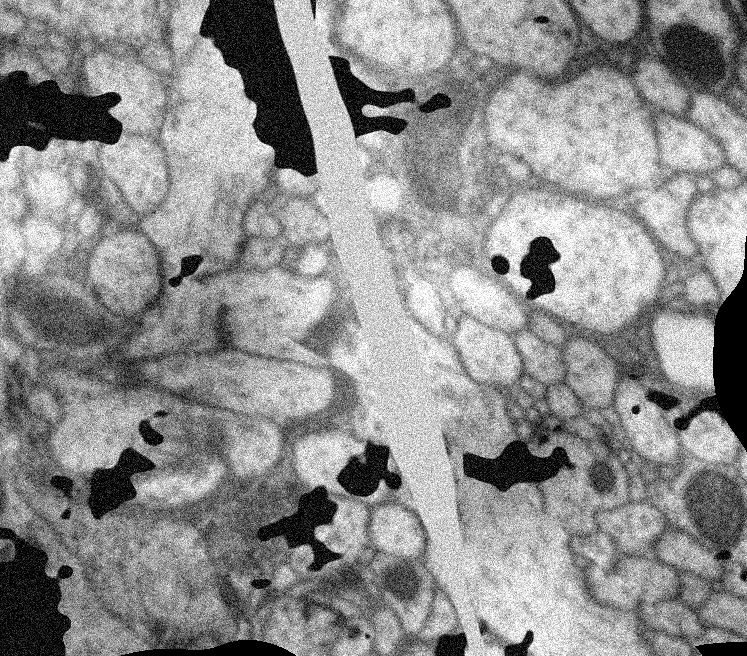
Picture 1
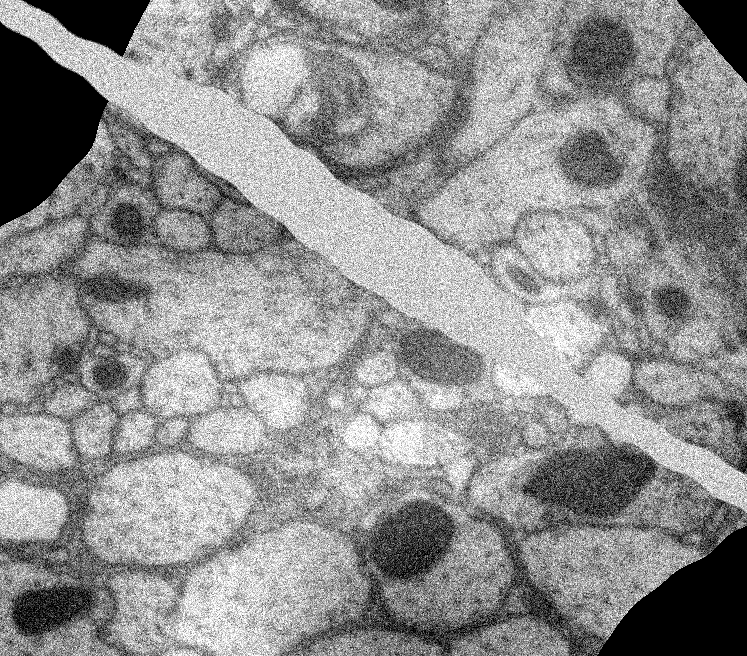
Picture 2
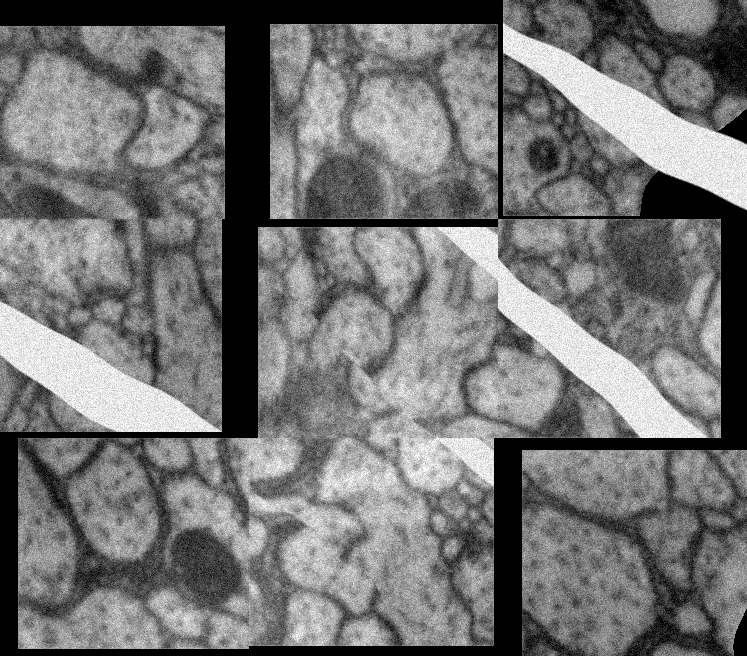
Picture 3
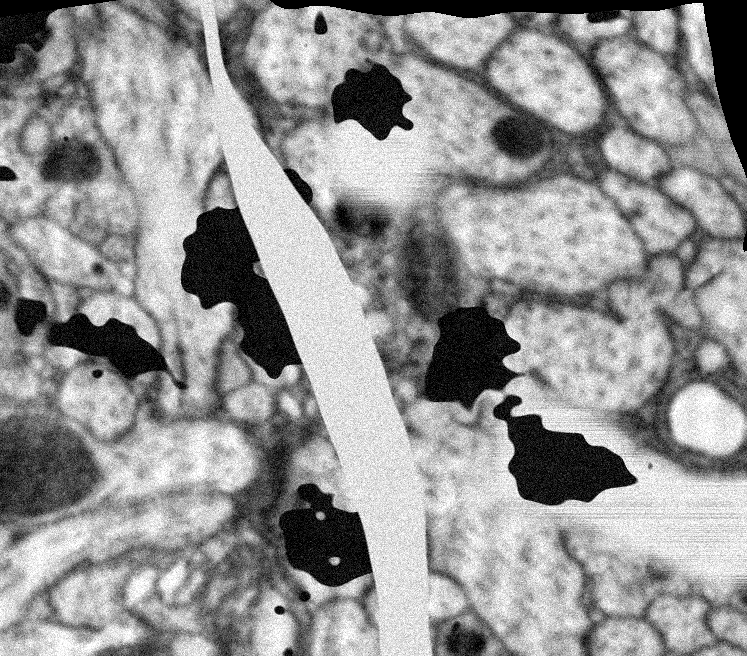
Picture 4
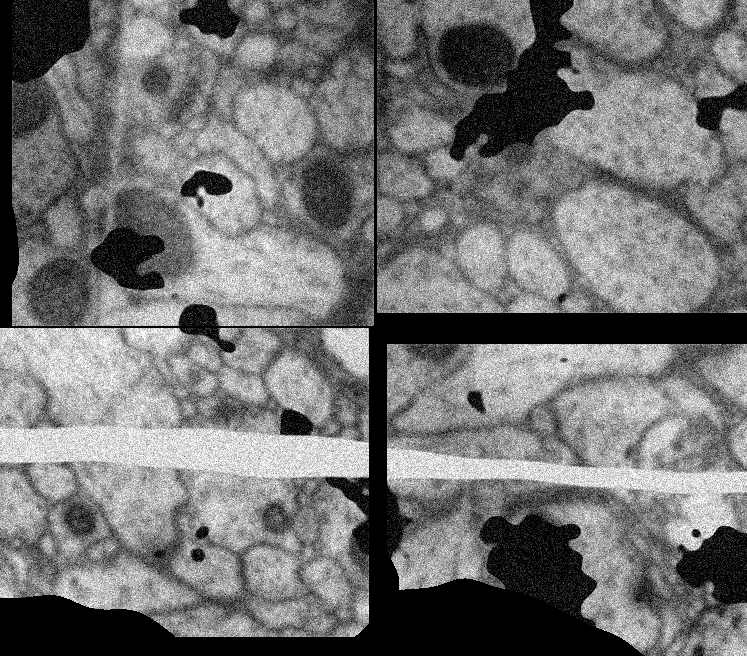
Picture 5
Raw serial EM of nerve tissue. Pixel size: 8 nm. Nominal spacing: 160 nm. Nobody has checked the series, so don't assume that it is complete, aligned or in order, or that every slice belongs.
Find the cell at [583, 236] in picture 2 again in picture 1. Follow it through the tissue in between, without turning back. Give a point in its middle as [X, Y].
[126, 270]

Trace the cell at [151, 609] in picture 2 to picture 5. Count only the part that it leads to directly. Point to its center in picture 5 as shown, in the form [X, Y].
[742, 194]

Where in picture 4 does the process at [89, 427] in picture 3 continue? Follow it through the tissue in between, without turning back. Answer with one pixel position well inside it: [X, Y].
[56, 251]

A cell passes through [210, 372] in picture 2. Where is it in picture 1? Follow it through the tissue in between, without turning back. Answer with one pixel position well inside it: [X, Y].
[491, 356]

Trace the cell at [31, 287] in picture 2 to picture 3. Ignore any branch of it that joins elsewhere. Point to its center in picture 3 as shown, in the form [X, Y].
[519, 155]

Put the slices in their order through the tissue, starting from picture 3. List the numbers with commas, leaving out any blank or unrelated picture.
3, 1, 4, 5, 2

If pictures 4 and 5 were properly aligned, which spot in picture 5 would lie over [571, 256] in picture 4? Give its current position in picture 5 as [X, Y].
[667, 158]

